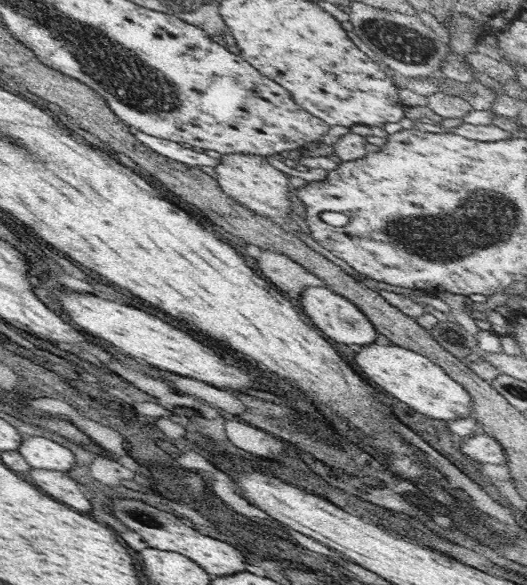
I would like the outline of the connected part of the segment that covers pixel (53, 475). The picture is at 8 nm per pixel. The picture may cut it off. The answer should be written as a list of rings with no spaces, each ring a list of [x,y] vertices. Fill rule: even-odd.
[[[31,468],[29,476],[31,476],[31,482],[37,488],[41,488],[45,494],[49,494],[51,498],[61,500],[67,506],[77,508],[81,512],[89,512],[93,508],[93,504],[85,496],[85,492],[79,488],[77,481],[69,477],[67,473]]]

